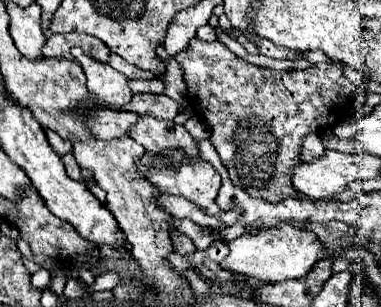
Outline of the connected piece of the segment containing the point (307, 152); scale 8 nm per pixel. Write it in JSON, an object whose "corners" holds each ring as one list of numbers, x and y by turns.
{"corners":[[313,133,313,135,303,139,303,147,301,147,301,159,303,161,311,163,311,161,315,161,315,159,319,159,323,155,325,155,325,145,323,145,319,135]]}

